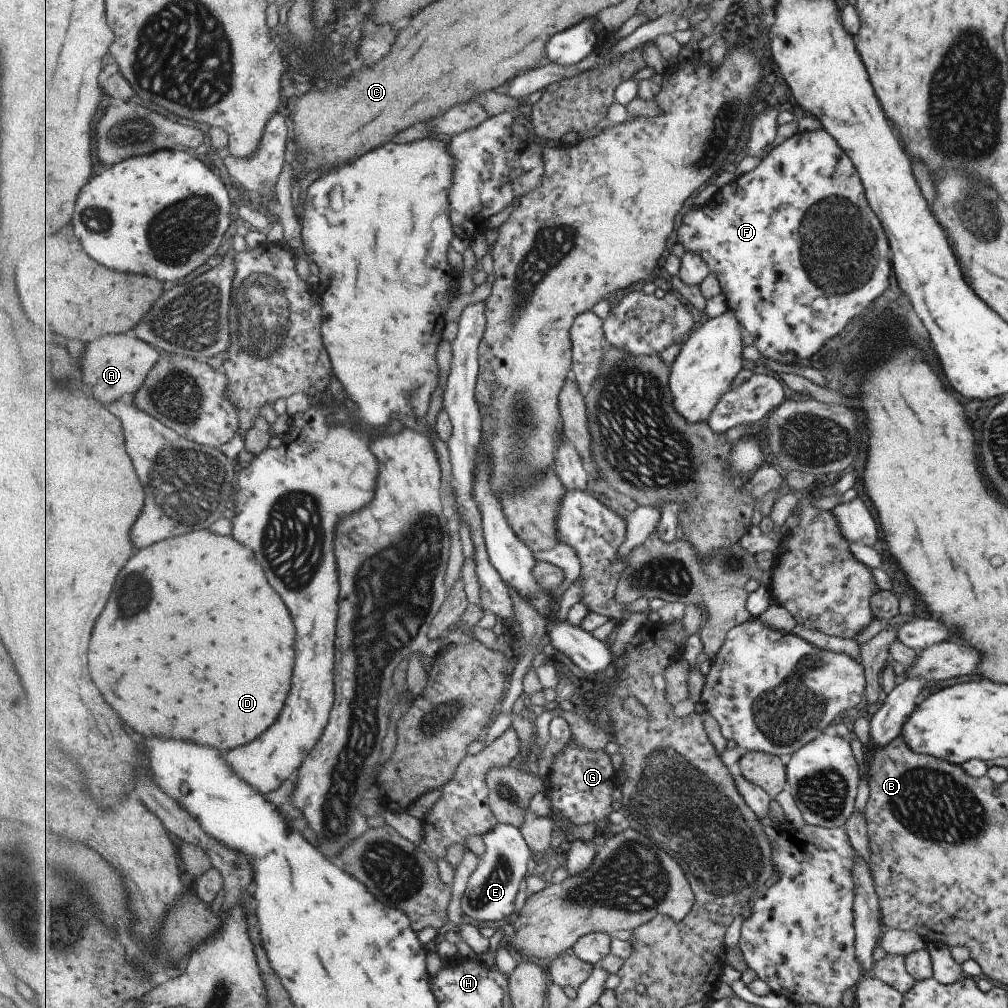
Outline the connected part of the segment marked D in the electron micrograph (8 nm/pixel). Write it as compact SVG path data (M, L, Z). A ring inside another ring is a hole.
M210 528L194 530L137 552L131 558L131 562L127 562L127 566L119 572L115 594L111 594L111 602L107 604L107 610L99 618L93 640L91 640L91 674L95 674L95 684L99 686L99 690L103 690L103 696L113 706L113 710L137 732L143 732L147 736L187 738L195 742L207 742L209 746L217 746L219 750L231 750L231 748L251 742L277 720L291 688L291 672L293 672L293 662L295 662L293 646L295 646L295 624L293 624L291 612L281 600L281 596L267 582L263 566L257 562L253 550L239 544L233 535L220 535L211 532Z

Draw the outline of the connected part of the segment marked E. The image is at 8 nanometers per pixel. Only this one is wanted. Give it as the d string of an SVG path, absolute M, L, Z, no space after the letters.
M499 822L495 830L490 830L483 836L487 850L478 858L479 866L473 872L473 880L465 890L465 896L460 904L461 912L466 921L478 924L479 922L501 922L515 912L517 894L521 890L521 882L527 878L532 869L531 850L525 842L521 830L511 824Z

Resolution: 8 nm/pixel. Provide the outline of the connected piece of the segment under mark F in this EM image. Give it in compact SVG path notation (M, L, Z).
M823 130L797 133L793 138L776 146L769 156L762 159L752 171L735 177L718 189L706 205L689 210L682 218L682 224L677 230L677 240L683 246L684 252L695 252L703 256L711 272L718 278L728 307L735 310L742 328L753 337L753 345L758 352L763 357L781 365L801 366L803 358L809 360L809 356L815 354L827 338L841 332L855 314L859 314L867 304L871 304L873 298L877 298L885 290L887 278L889 278L890 248L884 230L863 196L858 172L855 172L853 164L837 146L837 142Z

